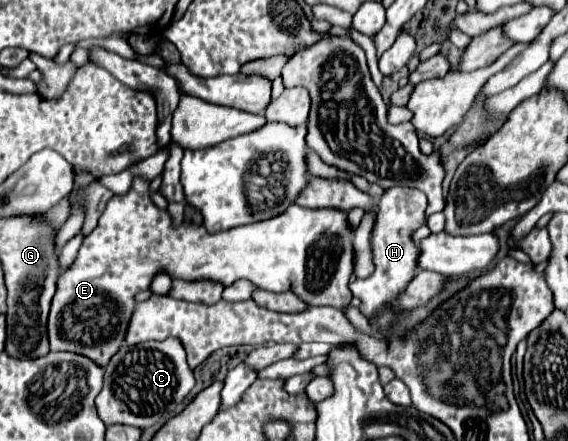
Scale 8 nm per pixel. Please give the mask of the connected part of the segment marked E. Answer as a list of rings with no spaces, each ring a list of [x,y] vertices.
[[[135,178],[131,192],[127,192],[125,196],[113,196],[109,200],[97,228],[83,240],[73,266],[63,272],[57,282],[57,292],[53,296],[49,314],[51,350],[85,354],[87,358],[93,358],[93,362],[97,362],[99,366],[107,366],[109,358],[119,350],[125,338],[125,326],[135,306],[133,296],[141,290],[147,290],[151,278],[161,270],[165,270],[171,278],[213,278],[219,280],[223,286],[245,278],[257,288],[269,292],[293,292],[307,306],[333,306],[345,314],[353,298],[347,286],[353,272],[353,236],[355,230],[347,220],[347,212],[337,208],[307,210],[297,204],[291,204],[283,214],[275,218],[237,226],[217,234],[209,234],[203,226],[181,224],[173,228],[167,210],[157,210],[151,202],[149,184],[141,178]]]

